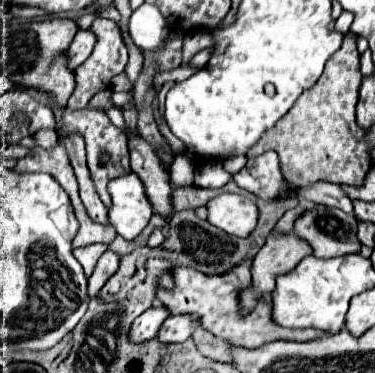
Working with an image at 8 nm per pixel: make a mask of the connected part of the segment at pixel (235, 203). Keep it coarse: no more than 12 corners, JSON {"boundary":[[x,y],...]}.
{"boundary":[[219,194],[209,222],[247,238],[257,226],[255,200]]}

